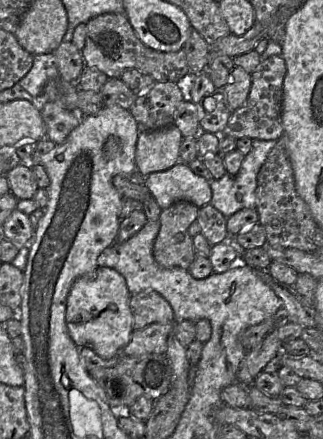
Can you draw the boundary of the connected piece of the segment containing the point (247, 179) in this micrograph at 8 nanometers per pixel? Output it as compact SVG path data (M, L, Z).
M254 139L250 152L244 156L241 167L235 175L226 172L220 179L214 179L209 183L212 191L209 204L227 218L241 209L256 208L257 175L275 143L276 140Z

